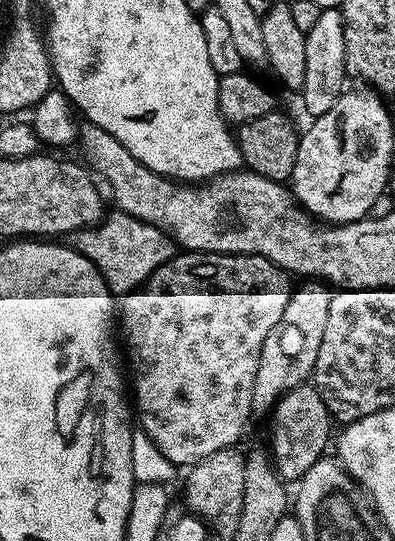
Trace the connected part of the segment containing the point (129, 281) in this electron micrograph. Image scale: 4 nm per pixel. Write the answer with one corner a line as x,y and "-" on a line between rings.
119,211
109,212
100,224
90,229
80,229
71,234
70,244
94,263
113,295
131,293
133,289
140,288
154,270
174,255
174,242
168,234
142,219
134,219
134,215

